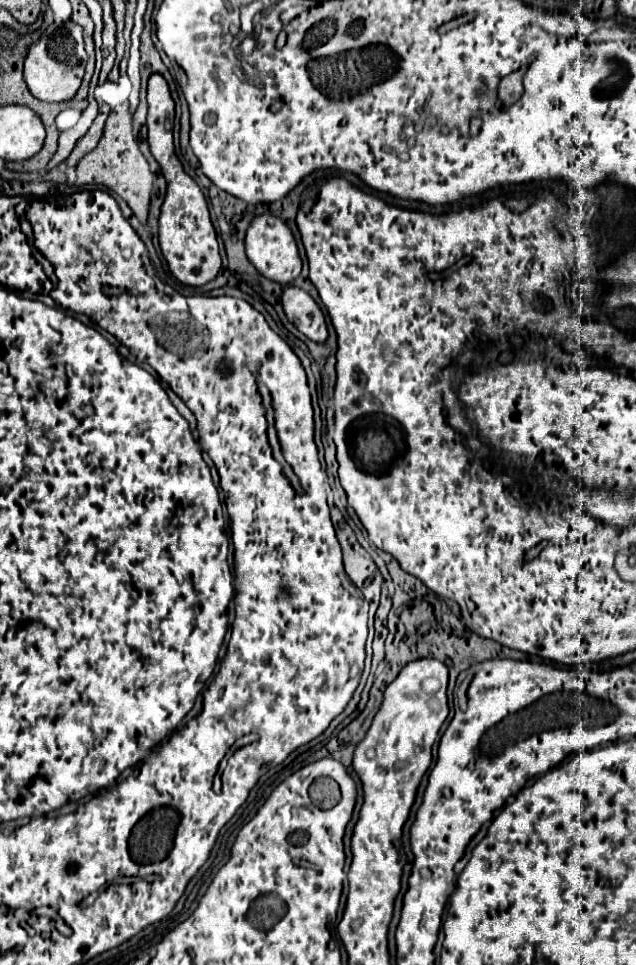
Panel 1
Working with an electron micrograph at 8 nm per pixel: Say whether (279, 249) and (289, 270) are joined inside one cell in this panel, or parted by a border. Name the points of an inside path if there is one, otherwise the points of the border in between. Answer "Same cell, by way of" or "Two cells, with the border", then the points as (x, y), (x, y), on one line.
Same cell, by way of (289, 257)

